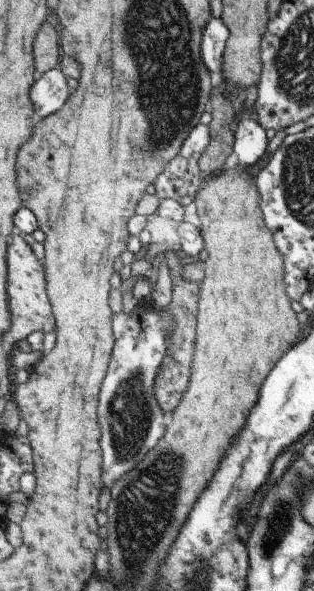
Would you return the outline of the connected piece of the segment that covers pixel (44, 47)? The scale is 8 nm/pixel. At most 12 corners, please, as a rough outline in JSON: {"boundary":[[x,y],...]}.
{"boundary":[[48,22],[34,38],[34,66],[42,74],[56,68],[58,36]]}

